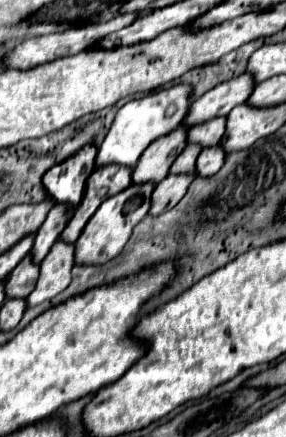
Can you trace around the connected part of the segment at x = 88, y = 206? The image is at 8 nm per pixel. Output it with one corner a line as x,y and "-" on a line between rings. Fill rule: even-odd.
102,166
100,170
94,170
86,180
82,202
78,204
74,216
60,234
60,240
66,244
74,244
90,216
98,210
98,206
112,194
118,194
120,190
130,186
130,174
132,170
124,170
124,166

